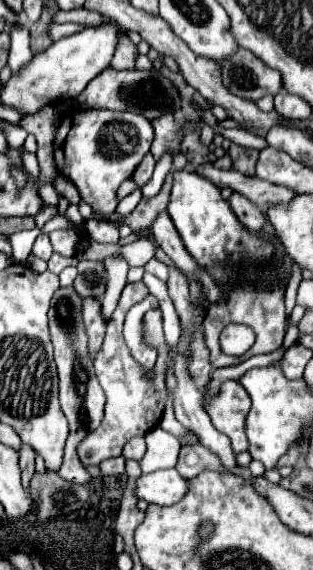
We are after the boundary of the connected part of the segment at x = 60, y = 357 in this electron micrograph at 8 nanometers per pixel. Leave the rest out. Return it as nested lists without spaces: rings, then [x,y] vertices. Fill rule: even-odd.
[[[58,288],[52,296],[52,304],[48,310],[48,320],[50,320],[50,336],[54,344],[54,360],[58,366],[58,376],[60,376],[60,406],[68,418],[70,424],[70,438],[66,442],[66,452],[64,452],[64,464],[58,470],[62,478],[68,478],[70,482],[78,484],[88,484],[92,476],[88,470],[82,466],[76,454],[76,446],[100,426],[104,418],[104,390],[98,384],[98,378],[94,374],[92,358],[88,354],[88,336],[84,330],[82,322],[82,298],[76,296],[76,290],[70,288]]]

